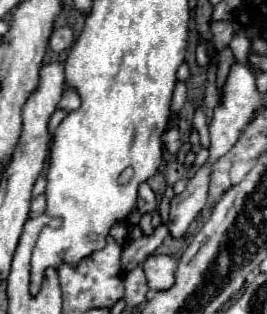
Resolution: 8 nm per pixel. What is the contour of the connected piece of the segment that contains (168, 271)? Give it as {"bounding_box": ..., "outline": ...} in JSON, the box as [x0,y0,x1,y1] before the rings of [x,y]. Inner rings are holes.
{"bounding_box":[144,255,176,291],"outline":[[[150,255],[144,263],[144,273],[152,291],[170,289],[174,285],[174,271],[176,261],[168,255]]]}

